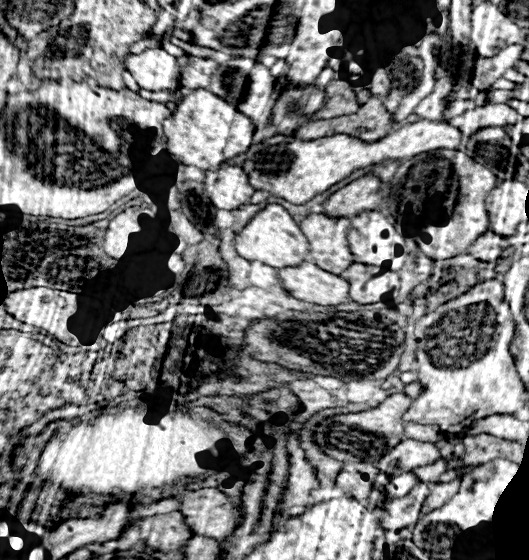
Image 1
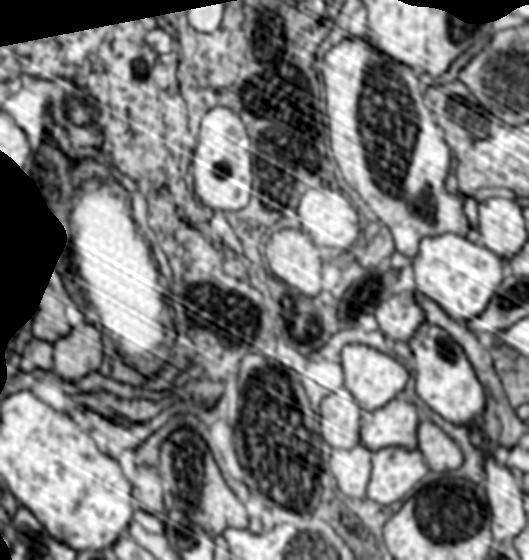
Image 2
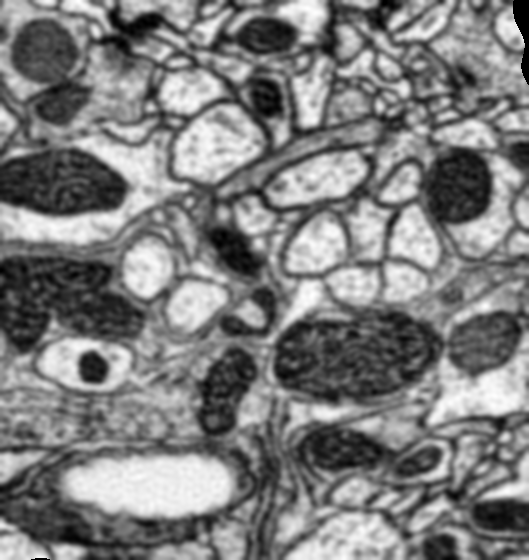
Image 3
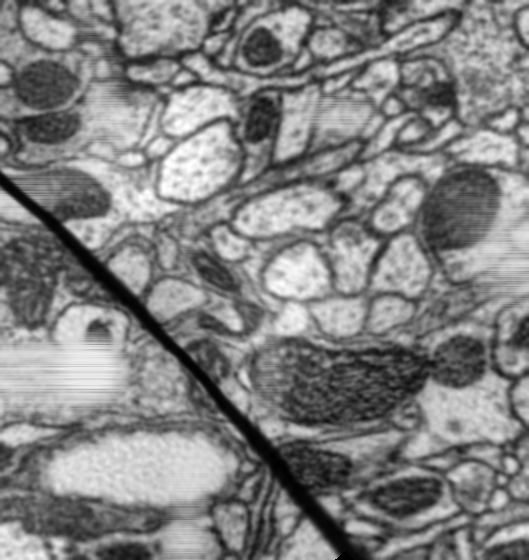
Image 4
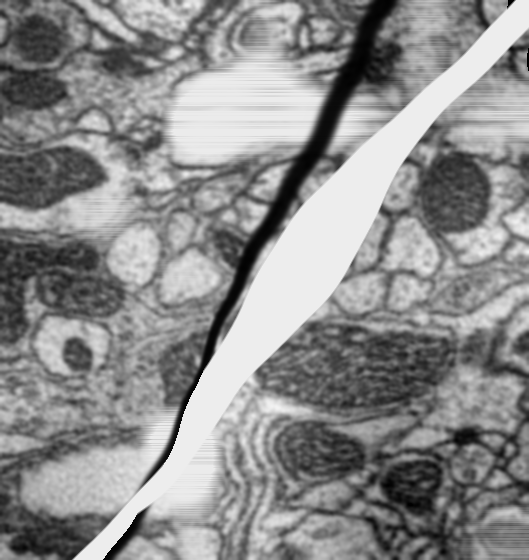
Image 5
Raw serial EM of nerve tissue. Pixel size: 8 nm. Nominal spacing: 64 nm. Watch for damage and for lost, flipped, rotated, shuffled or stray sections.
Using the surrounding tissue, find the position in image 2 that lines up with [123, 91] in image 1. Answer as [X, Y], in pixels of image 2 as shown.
[462, 191]

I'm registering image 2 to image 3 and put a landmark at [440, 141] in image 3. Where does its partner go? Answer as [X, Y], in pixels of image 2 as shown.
[496, 484]

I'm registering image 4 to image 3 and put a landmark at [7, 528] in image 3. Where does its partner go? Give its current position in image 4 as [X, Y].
[6, 520]

